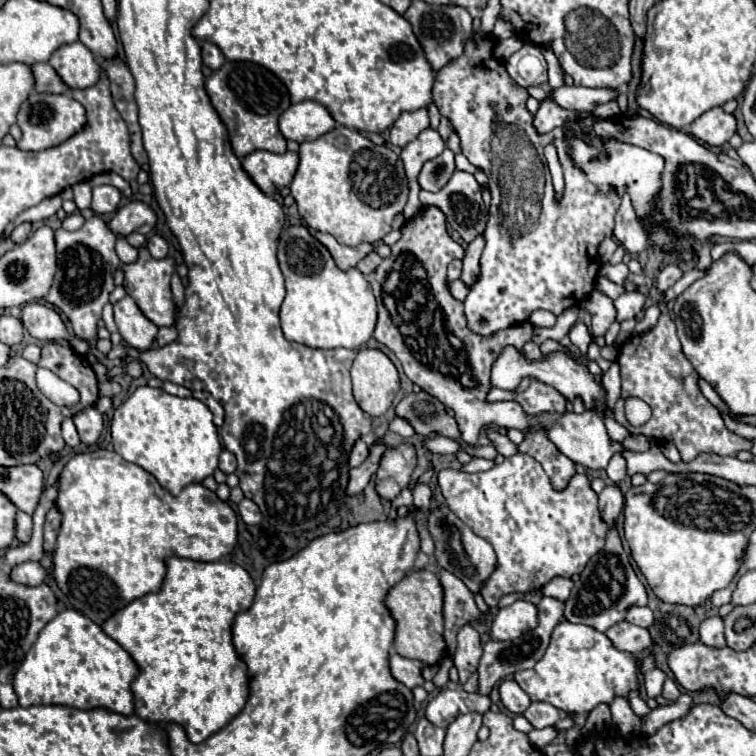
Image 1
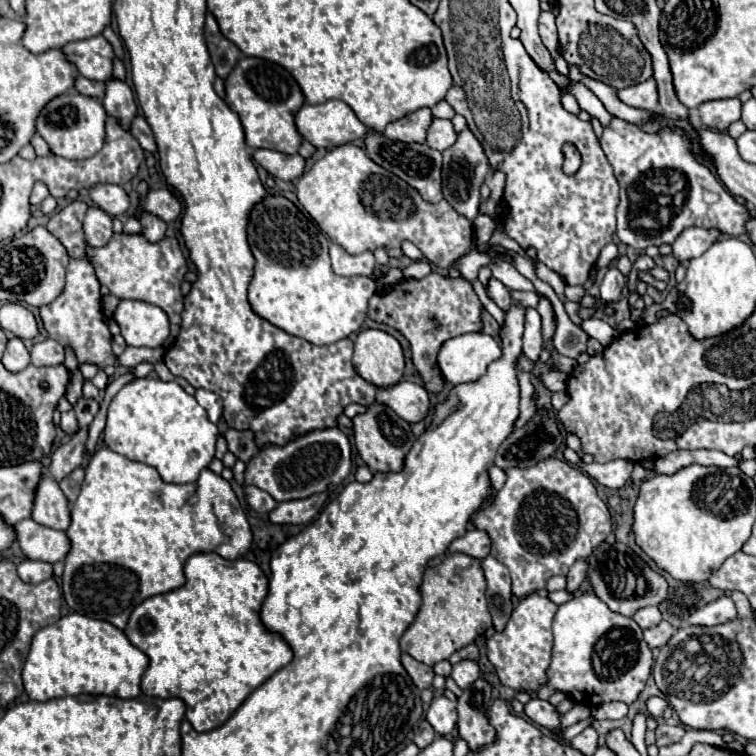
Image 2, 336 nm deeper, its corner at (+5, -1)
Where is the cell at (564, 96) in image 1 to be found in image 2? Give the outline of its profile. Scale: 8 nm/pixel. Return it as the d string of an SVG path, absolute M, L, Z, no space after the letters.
M647 79L643 83L625 87L625 89L617 89L617 97L629 105L629 107L637 107L637 109L645 109L645 111L657 111L657 85L653 83L653 79Z

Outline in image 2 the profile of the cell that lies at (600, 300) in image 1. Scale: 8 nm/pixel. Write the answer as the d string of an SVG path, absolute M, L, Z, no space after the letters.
M611 267L605 273L605 277L601 281L601 287L599 287L601 299L607 301L607 303L615 303L621 295L621 287L625 287L625 277L619 273L617 267Z

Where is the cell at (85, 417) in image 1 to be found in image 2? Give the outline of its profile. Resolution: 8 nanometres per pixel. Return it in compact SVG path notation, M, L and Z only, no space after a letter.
M67 411L67 413L61 413L61 423L59 427L67 433L67 435L75 435L79 431L79 423L77 423L77 417L75 417L75 411Z

